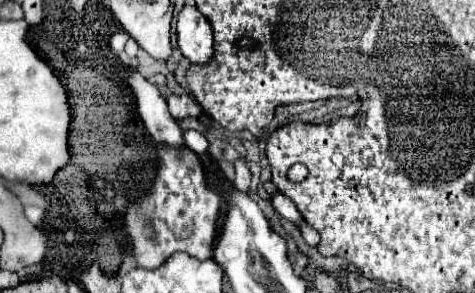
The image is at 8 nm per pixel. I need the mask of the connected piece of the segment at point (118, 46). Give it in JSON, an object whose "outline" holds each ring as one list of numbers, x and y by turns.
{"outline":[[124,30,117,31,109,40,110,48,117,54,124,50,125,44,129,38,129,35]]}

